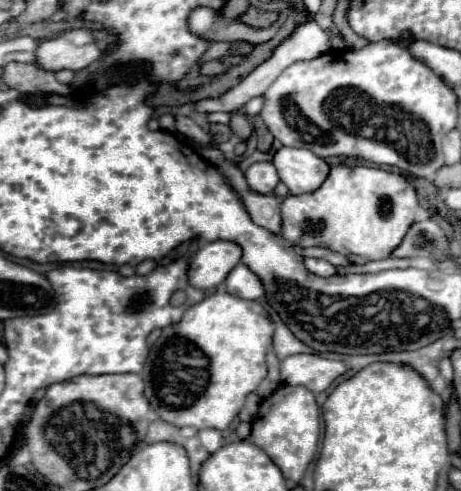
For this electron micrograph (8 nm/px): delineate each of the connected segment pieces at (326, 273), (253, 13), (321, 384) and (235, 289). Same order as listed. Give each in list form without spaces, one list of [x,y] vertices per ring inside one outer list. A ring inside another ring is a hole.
[[[307,257],[307,259],[305,259],[305,267],[307,267],[311,273],[319,275],[319,277],[331,277],[331,275],[337,273],[337,269],[335,269],[331,263],[327,263],[327,261],[323,261],[323,259],[315,259],[315,257]]]
[[[249,5],[249,9],[243,15],[239,15],[239,21],[245,23],[245,25],[249,25],[249,27],[263,29],[263,27],[269,27],[269,25],[273,25],[277,21],[277,13],[273,13],[273,11],[261,11],[255,5]]]
[[[291,355],[281,361],[281,381],[287,385],[303,385],[313,393],[325,391],[345,371],[343,361],[331,361],[321,355]]]
[[[243,263],[235,265],[225,279],[225,291],[243,299],[259,299],[263,295],[261,283],[255,273],[251,273]]]

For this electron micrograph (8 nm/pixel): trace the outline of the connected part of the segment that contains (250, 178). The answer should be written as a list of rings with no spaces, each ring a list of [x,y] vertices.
[[[259,161],[259,163],[249,165],[249,169],[245,171],[245,179],[247,179],[247,185],[251,191],[263,193],[263,195],[271,193],[273,187],[279,183],[277,171],[275,171],[273,163],[269,163],[269,161]]]

